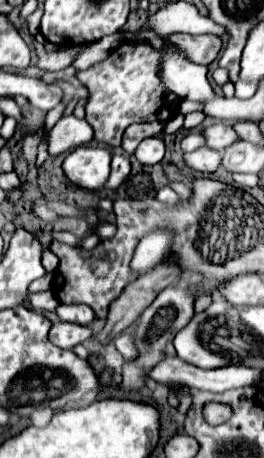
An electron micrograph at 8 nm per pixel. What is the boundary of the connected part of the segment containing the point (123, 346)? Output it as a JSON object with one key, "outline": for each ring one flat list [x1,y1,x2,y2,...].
{"outline":[[124,332,122,336,118,336,114,346,124,356,126,362,134,362,140,356,140,352,136,350,136,344,134,344,134,332]]}

